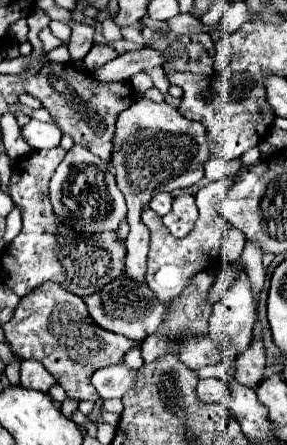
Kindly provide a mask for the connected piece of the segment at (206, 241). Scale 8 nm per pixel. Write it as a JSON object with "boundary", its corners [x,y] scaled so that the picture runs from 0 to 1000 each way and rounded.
{"boundary":[[[787,398],[787,402],[767,402],[767,407],[725,411],[721,418],[686,431],[679,454],[690,474],[697,474],[697,488],[690,488],[676,515],[648,533],[634,533],[634,537],[606,533],[564,506],[564,488],[551,488],[551,479],[537,479],[516,461],[495,474],[495,501],[523,515],[523,564],[516,564],[516,618],[509,618],[509,636],[537,654],[537,663],[551,667],[551,676],[564,676],[585,694],[592,694],[599,676],[662,640],[676,613],[697,613],[697,609],[725,604],[739,573],[774,551],[774,533],[801,515],[801,506],[794,506],[787,492],[767,488],[753,461],[767,456],[774,434],[794,434],[801,420],[808,420],[808,398]]]}

